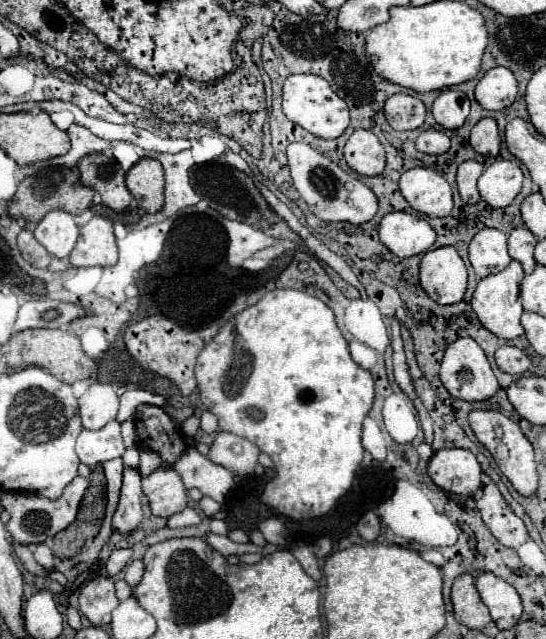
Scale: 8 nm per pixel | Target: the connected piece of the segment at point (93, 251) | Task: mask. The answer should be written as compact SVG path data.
M93 216L79 232L79 240L69 254L73 266L113 266L117 264L117 244L111 220Z

